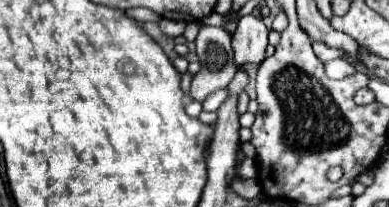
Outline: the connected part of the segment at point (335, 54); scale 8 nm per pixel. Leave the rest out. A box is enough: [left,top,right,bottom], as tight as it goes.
[313,43,345,63]

